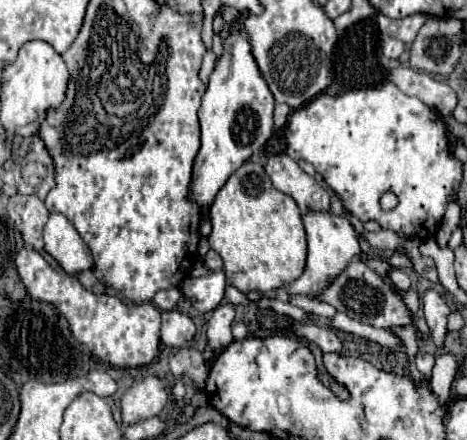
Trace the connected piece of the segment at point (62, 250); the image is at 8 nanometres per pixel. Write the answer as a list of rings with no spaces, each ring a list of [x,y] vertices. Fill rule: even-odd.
[[[62,213],[50,215],[44,227],[44,243],[44,249],[60,263],[68,275],[78,275],[86,269],[92,269],[94,265],[88,245]]]

